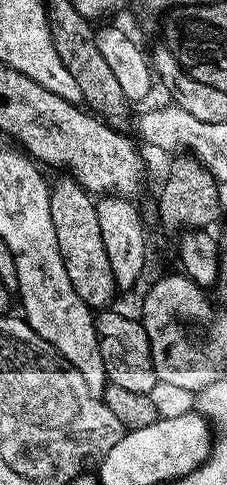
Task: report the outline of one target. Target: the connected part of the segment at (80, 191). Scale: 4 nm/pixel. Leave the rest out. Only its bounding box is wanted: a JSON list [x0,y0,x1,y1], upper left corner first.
[49,175,118,311]

